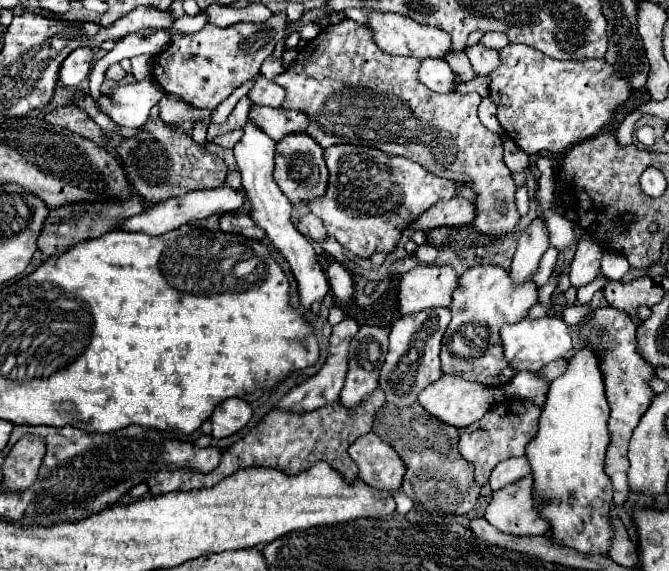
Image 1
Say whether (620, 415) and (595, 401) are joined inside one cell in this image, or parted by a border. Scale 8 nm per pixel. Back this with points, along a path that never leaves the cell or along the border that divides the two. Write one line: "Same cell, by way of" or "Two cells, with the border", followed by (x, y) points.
Two cells, with the border (584, 346), (591, 347), (600, 358), (607, 402), (609, 402), (611, 409), (608, 421), (610, 444), (606, 453), (605, 472), (611, 479), (613, 495)

